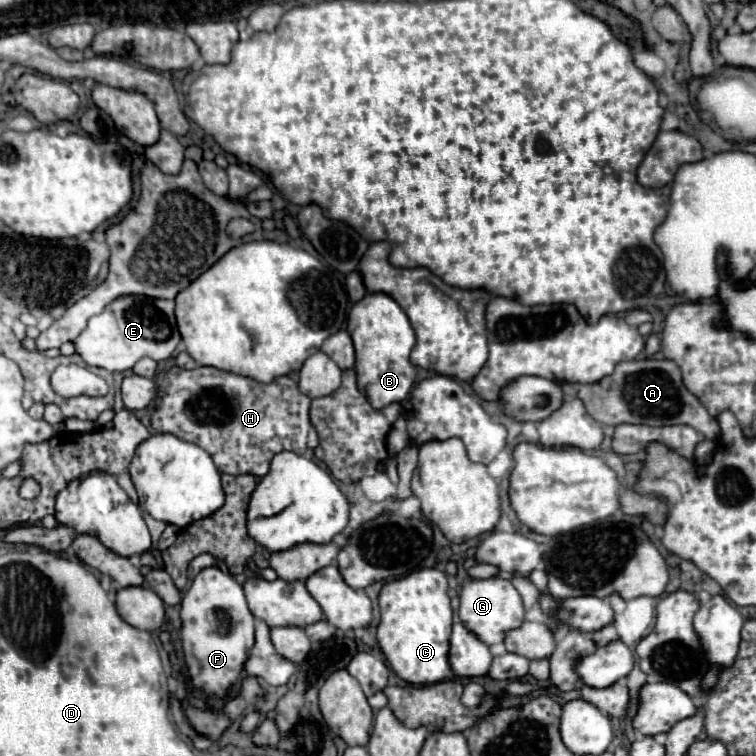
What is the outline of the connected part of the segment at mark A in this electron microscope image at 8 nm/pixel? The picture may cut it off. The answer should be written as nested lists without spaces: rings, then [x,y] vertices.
[[[631,360],[621,362],[615,372],[597,384],[561,384],[565,398],[581,398],[587,412],[601,424],[647,424],[647,426],[675,426],[687,424],[701,432],[707,440],[719,438],[719,424],[711,418],[705,406],[691,394],[679,374],[679,366],[673,360]]]

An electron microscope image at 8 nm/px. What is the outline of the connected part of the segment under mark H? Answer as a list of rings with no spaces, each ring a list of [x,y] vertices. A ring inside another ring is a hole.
[[[175,366],[165,374],[157,394],[161,396],[151,414],[153,430],[173,434],[185,442],[193,442],[199,448],[207,450],[215,466],[223,474],[251,474],[261,478],[269,472],[269,462],[275,454],[283,450],[305,454],[309,448],[315,448],[319,444],[317,432],[313,432],[313,424],[309,418],[311,398],[301,394],[297,382],[293,382],[289,376],[275,378],[271,384],[261,384],[251,378],[217,370],[213,366],[197,366],[193,370],[181,370]]]

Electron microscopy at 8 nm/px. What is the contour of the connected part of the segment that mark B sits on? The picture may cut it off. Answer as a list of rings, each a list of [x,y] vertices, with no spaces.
[[[383,292],[367,294],[363,300],[353,304],[347,330],[353,338],[357,354],[355,370],[359,390],[367,394],[371,406],[383,408],[391,402],[405,400],[415,384],[415,366],[409,362],[409,354],[415,346],[415,332],[399,304]]]

